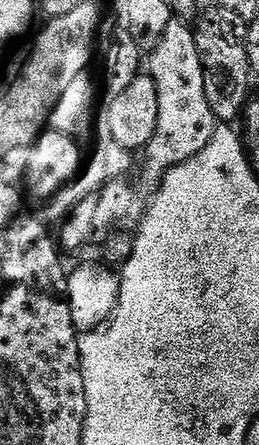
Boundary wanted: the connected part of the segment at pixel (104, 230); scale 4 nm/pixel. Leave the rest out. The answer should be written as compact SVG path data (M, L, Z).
M171 19L168 27L164 27L158 44L148 53L148 75L156 83L160 115L156 119L156 131L146 144L146 162L138 178L135 181L123 179L108 183L69 210L67 217L70 218L63 223L60 236L63 250L82 249L85 245L97 246L116 233L137 230L145 222L147 204L162 186L166 172L208 147L208 139L212 139L216 122L212 107L208 107L208 95L204 95L204 67L200 67L200 51L196 51L194 30L186 24L185 20Z

